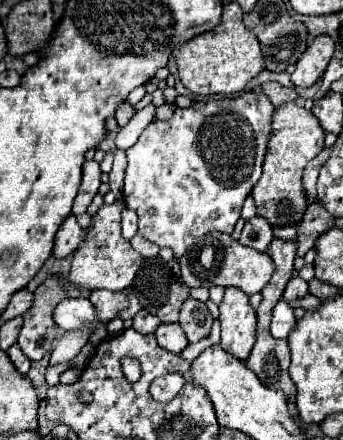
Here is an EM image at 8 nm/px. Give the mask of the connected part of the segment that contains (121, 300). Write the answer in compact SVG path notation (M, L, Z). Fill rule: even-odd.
M100 289L91 292L90 301L96 307L98 313L98 324L103 323L108 325L114 317L120 317L120 313L124 309L128 309L128 295L125 290L110 291L107 289ZM100 301L100 303L98 303Z

